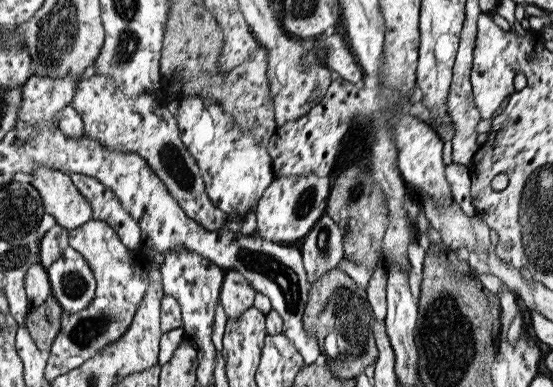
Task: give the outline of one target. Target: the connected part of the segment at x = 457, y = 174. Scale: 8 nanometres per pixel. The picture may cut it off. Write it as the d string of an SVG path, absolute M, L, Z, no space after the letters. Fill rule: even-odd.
M450 163L446 165L446 181L450 185L450 193L452 199L460 205L460 209L464 211L466 217L474 217L476 209L472 205L472 197L470 197L470 165L462 165L462 163Z

